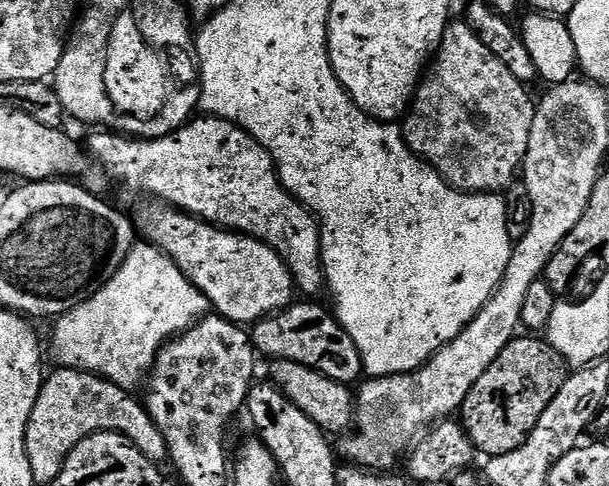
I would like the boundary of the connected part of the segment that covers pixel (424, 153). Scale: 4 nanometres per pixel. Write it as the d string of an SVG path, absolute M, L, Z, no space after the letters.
M451 22L446 26L441 45L432 57L421 83L418 84L417 90L413 94L413 102L409 105L409 110L403 117L405 145L420 160L424 160L426 164L432 166L452 188L457 188L460 192L504 193L505 189L513 183L518 173L522 171L525 155L527 154L527 142L531 138L531 122L533 121L535 100L534 97L529 97L529 92L530 89L519 83L515 74L511 74L511 70L507 70L507 66L503 66L503 62L499 62L499 58L495 58L495 54L491 54L491 50L487 50L487 46L483 46L483 42L479 42L479 38L475 38L475 34L465 23Z

